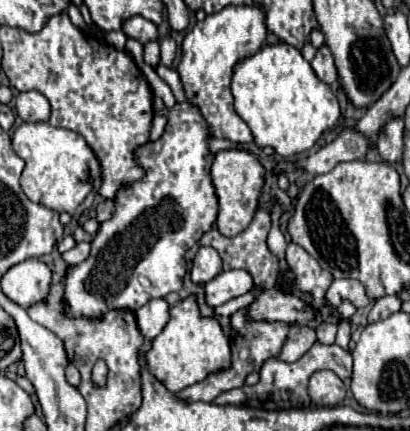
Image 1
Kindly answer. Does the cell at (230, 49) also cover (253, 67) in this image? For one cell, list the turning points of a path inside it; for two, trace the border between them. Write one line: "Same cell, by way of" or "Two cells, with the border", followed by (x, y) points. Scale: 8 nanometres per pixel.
Two cells, with the border (252, 146), (253, 136), (251, 130), (246, 122), (236, 114), (233, 105), (231, 83), (237, 63), (253, 56), (253, 53), (258, 52), (263, 47)

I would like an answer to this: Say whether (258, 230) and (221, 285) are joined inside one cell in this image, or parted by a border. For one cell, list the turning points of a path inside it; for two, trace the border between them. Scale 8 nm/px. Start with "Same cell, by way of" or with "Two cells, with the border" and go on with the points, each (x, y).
Two cells, with the border (223, 271), (235, 269), (246, 270), (246, 272), (248, 272), (248, 274), (252, 276), (253, 287)

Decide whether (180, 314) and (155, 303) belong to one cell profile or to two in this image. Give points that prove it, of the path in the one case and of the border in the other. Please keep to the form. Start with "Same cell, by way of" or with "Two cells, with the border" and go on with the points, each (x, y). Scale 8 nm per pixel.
Two cells, with the border (144, 353), (152, 347), (154, 338), (166, 328), (166, 324), (170, 321), (169, 311), (171, 308)

